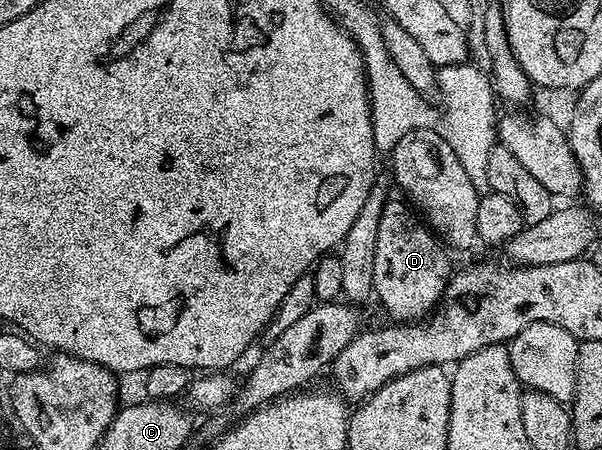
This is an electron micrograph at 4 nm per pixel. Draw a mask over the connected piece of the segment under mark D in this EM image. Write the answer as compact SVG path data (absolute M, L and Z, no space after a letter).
M392 197L382 209L382 221L378 221L372 286L375 302L384 306L389 320L398 323L420 321L431 315L444 298L448 281L454 274L445 244L425 226L421 216L407 202L404 203Z

